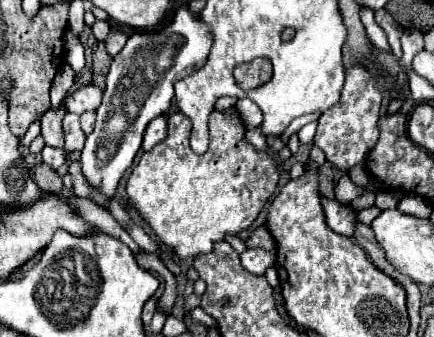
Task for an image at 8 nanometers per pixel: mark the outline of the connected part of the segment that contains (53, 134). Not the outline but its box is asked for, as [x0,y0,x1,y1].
[40,99,68,147]

